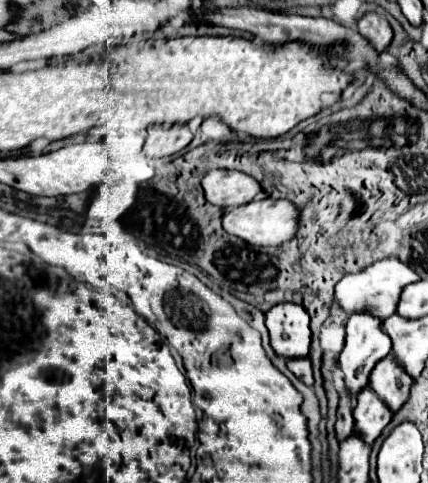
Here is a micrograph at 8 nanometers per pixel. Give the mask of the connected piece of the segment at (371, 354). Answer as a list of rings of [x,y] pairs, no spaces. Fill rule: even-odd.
[[[355,313],[355,315],[349,317],[349,321],[347,321],[345,347],[343,347],[341,355],[339,355],[339,369],[343,371],[345,389],[349,389],[349,393],[353,393],[353,399],[357,397],[357,393],[359,393],[361,389],[365,389],[373,365],[375,365],[377,361],[381,361],[383,357],[387,357],[389,351],[391,351],[391,339],[389,339],[389,335],[381,329],[381,319],[371,317],[371,315],[367,315],[367,313]]]

